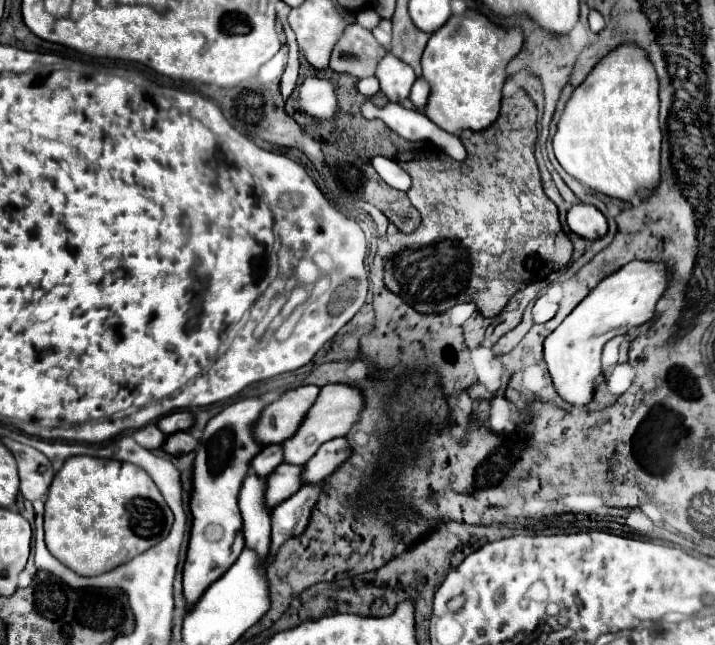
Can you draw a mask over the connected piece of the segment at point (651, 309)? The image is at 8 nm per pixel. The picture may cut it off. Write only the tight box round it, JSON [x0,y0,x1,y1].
[545,262,667,406]

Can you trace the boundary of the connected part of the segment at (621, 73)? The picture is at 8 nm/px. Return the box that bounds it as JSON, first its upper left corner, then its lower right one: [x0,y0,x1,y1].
[553,42,661,200]

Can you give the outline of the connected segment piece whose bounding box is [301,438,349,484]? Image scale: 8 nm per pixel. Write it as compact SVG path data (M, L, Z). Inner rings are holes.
M335 438L325 444L303 464L301 482L303 484L315 484L323 482L341 462L345 462L349 456L349 446L345 438Z

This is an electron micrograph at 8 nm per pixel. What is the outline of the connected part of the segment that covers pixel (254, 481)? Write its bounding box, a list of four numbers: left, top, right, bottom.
[239,472,271,560]

